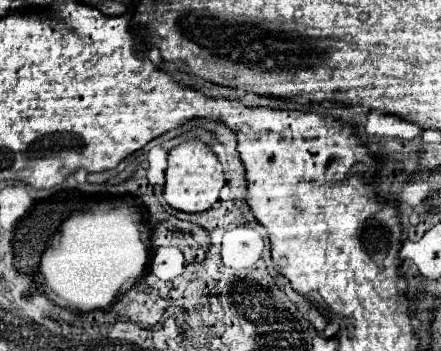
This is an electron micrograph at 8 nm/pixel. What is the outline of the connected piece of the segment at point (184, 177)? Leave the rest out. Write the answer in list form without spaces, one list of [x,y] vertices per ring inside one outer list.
[[[199,139],[185,141],[169,151],[169,167],[165,171],[163,197],[173,209],[187,211],[187,213],[207,211],[219,199],[219,191],[223,185],[225,185],[225,175],[223,175],[221,161],[213,153],[213,149],[203,141]]]

